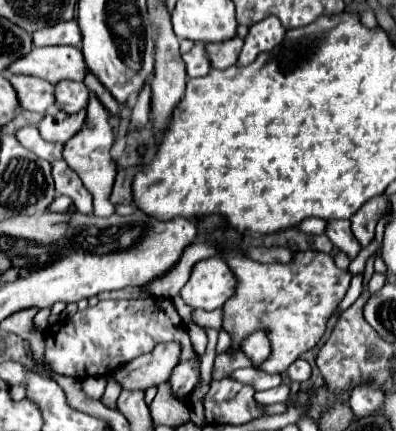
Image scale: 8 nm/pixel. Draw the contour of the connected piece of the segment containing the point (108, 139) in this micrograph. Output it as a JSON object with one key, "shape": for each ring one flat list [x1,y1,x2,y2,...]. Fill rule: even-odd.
{"shape":[[91,92,89,104,87,104,87,120,75,138,65,142,63,158,71,166,71,170,77,172,85,188,93,194,93,206,95,206,95,216,111,216,115,214,115,206,109,202,109,192,117,174,117,162,111,156,111,146,115,142,115,130,111,126,111,114,109,110,101,104,101,100]]}

